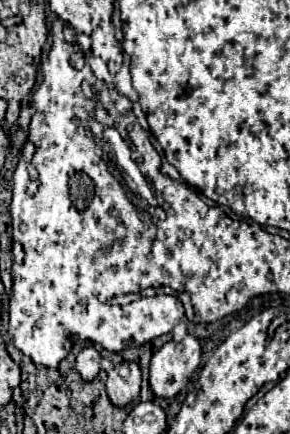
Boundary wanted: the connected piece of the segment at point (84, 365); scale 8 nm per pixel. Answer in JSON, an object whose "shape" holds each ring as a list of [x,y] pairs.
{"shape":[[[87,346],[77,354],[75,370],[81,374],[83,380],[93,380],[99,374],[99,362],[101,362],[101,354],[93,346]]]}

